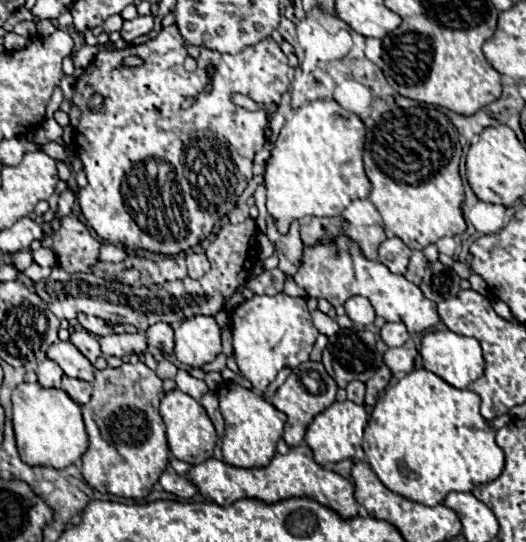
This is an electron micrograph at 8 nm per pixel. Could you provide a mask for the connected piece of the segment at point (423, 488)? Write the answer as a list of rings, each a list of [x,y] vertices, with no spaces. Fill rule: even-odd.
[[[420,368],[402,376],[374,406],[364,430],[362,448],[368,464],[388,490],[414,502],[436,506],[448,492],[472,492],[474,486],[492,482],[500,476],[504,468],[504,452],[494,442],[494,436],[494,426],[480,414],[480,396],[476,392],[468,388],[454,388],[436,374]]]

